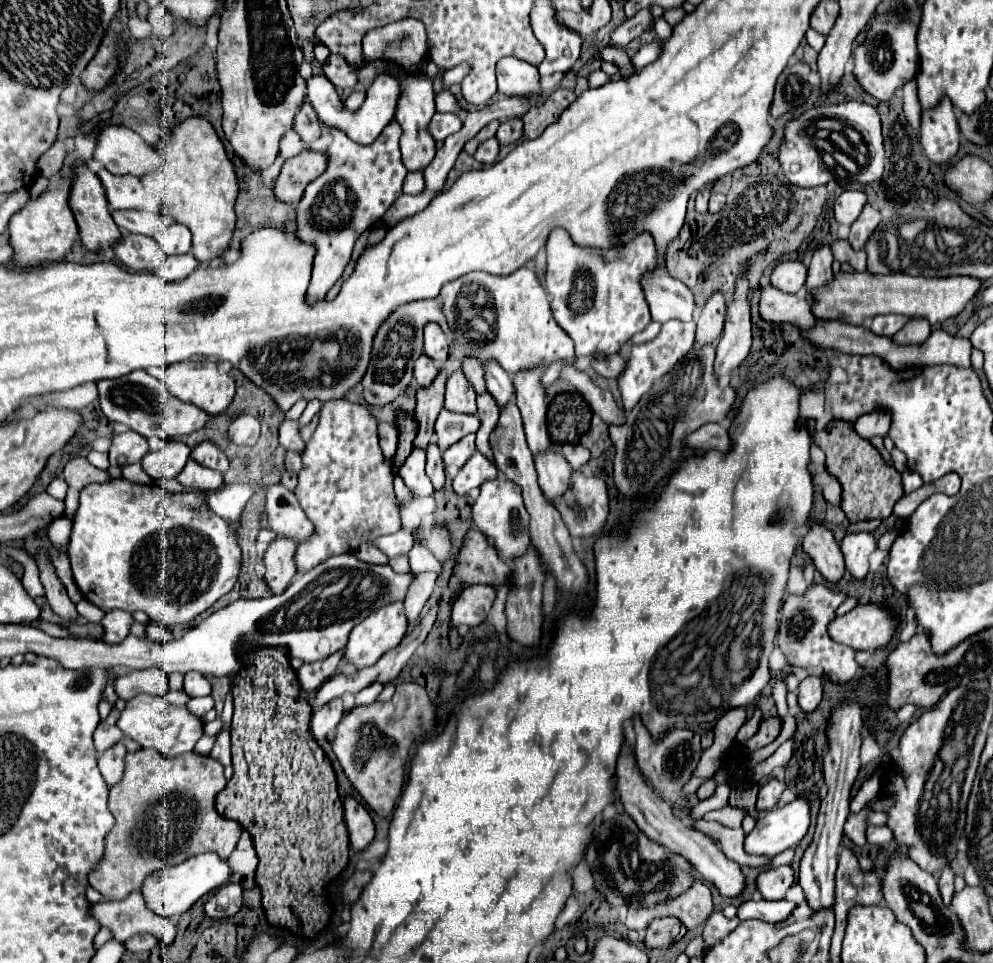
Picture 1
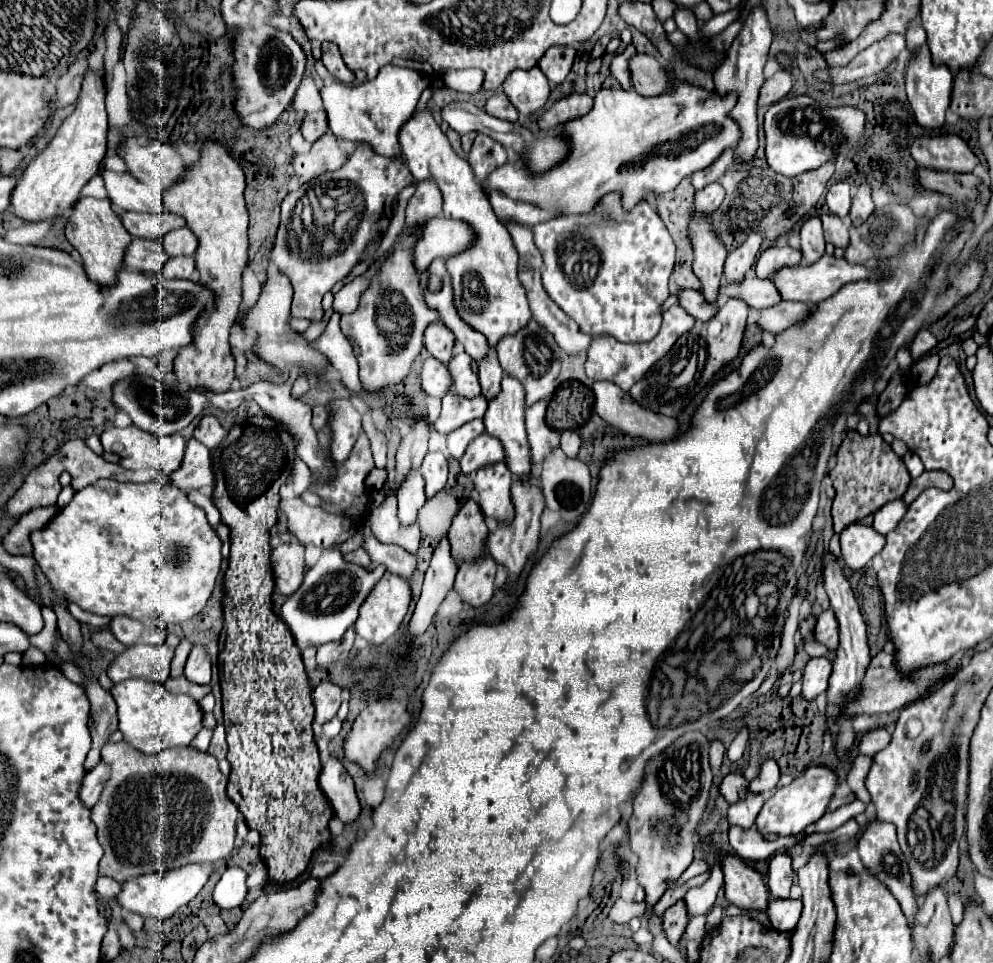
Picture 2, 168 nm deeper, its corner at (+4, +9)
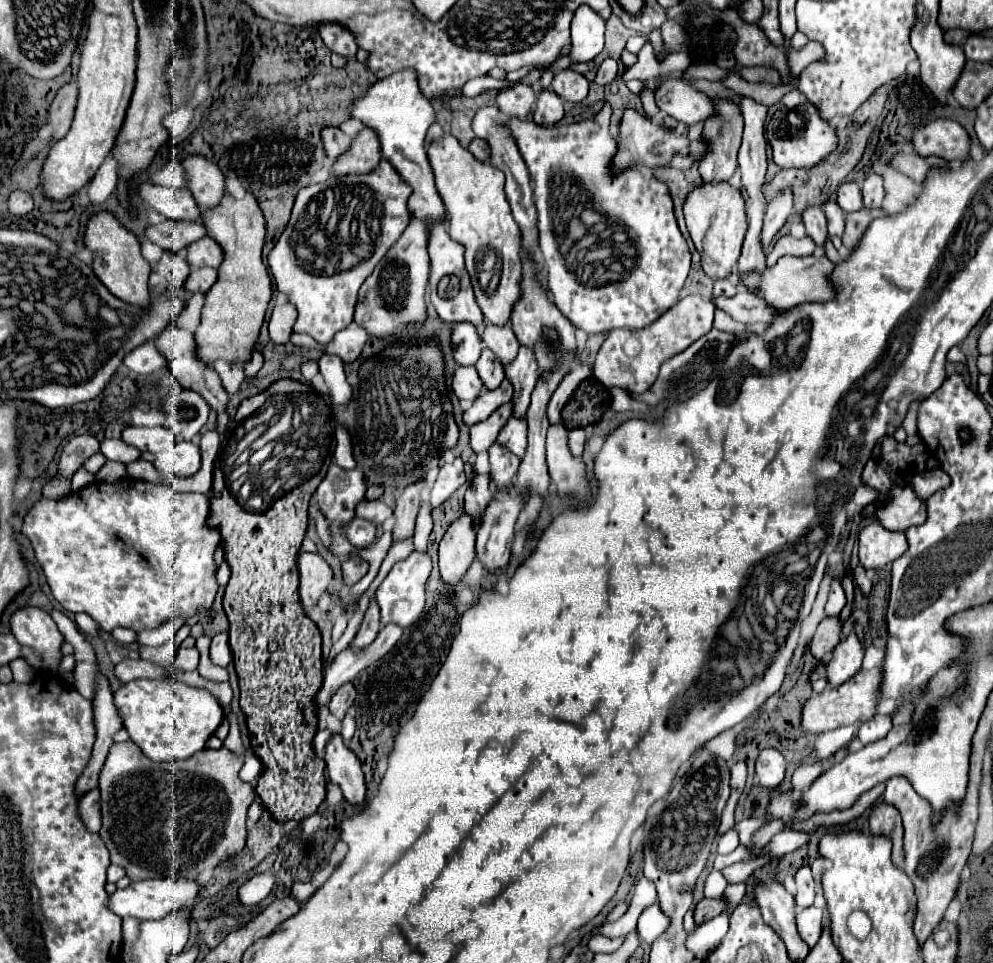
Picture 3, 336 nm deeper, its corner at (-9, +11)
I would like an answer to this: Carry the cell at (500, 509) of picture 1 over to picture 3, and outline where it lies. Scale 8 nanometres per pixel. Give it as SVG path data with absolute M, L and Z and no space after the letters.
M493 443L489 447L489 463L491 463L491 479L497 483L497 487L501 489L511 487L521 459L513 455L509 449L505 449L503 445Z

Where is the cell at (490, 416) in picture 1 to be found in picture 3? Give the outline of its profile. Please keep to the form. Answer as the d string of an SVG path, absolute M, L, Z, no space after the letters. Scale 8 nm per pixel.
M487 323L481 339L489 349L493 349L493 353L501 359L503 365L509 365L509 361L513 361L513 357L517 355L519 341L509 323L507 325Z

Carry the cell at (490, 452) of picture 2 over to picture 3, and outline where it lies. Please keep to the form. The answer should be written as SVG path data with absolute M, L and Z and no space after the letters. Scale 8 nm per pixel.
M511 417L505 423L505 427L501 429L497 443L505 445L517 457L523 457L525 449L527 449L527 421L525 421L525 417Z

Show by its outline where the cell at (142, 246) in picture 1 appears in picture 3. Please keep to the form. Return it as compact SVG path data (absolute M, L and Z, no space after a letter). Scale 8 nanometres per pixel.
M163 253L159 261L159 275L165 277L169 289L181 289L185 279L189 277L189 263L173 253Z

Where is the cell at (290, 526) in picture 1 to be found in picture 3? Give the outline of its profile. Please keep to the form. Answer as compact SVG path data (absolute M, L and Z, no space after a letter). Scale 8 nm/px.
M355 517L347 525L347 537L353 547L359 547L359 549L369 547L369 545L373 545L373 541L377 541L377 527L371 521Z

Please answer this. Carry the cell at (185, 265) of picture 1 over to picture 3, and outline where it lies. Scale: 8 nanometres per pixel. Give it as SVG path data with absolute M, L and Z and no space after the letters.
M191 269L189 281L185 283L185 291L205 295L213 287L215 281L217 281L217 271L215 269Z

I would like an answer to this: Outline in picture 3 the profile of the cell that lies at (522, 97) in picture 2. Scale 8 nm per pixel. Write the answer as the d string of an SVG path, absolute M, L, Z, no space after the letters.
M541 91L539 93L539 101L535 105L535 123L543 125L543 127L551 127L557 125L563 119L565 111L563 111L563 101L551 93L551 91Z

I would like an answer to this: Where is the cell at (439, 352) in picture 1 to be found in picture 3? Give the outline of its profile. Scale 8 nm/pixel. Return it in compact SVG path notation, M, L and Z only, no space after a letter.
M455 323L453 325L453 357L459 365L475 365L483 347L481 337L475 331L473 323Z

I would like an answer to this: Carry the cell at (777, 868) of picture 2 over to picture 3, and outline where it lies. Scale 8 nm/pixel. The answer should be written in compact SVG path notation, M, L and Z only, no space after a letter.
M805 865L797 871L795 883L797 883L797 895L795 895L797 907L803 907L803 909L811 907L813 897L815 897L815 881L813 881L813 873L811 873L809 865Z

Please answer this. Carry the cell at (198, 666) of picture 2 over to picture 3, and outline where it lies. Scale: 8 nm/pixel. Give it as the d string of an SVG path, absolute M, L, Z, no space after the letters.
M217 633L211 641L211 661L215 665L227 667L231 663L231 647L229 647L229 635L227 633Z

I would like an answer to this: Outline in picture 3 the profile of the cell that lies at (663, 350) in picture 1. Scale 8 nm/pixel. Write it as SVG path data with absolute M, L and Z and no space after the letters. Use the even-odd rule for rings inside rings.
M687 295L677 301L663 317L659 317L653 325L639 329L639 331L629 331L629 329L613 329L609 331L607 341L601 345L593 375L605 385L605 387L621 387L629 389L633 393L643 393L647 391L653 381L657 379L659 367L673 355L685 351L691 343L695 343L699 337L707 335L713 325L713 311L715 305L701 297L701 295ZM627 339L639 339L641 343L641 353L637 357L627 357L623 351L623 345Z

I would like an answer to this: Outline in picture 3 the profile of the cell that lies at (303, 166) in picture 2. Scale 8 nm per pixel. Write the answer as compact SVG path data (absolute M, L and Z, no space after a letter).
M363 129L353 145L349 147L349 153L345 157L335 161L333 173L339 175L365 175L371 173L381 161L381 145L377 139L377 133L373 129Z

